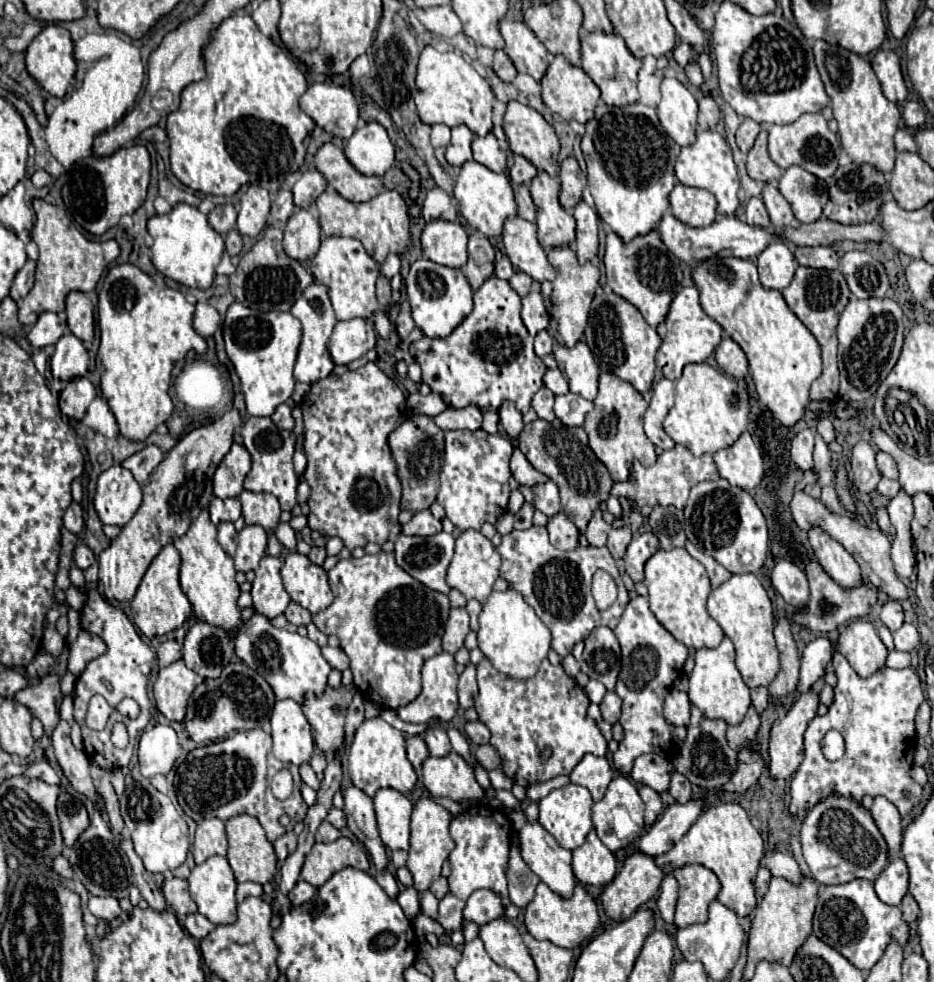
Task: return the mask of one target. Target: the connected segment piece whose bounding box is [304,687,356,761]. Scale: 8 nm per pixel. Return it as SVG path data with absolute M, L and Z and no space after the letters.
M326 687L322 697L306 695L304 699L304 715L312 725L316 747L326 755L328 761L334 757L334 753L338 753L338 749L342 749L344 717L354 693L354 687L350 691L344 687Z

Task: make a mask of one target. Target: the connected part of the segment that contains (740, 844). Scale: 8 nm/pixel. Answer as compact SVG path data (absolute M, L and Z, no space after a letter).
M716 803L698 817L698 821L688 829L688 833L668 853L658 855L656 861L664 873L674 873L678 867L694 863L700 863L706 869L714 871L722 883L718 901L722 901L722 905L726 905L728 909L734 909L734 913L744 919L758 905L754 877L758 873L762 857L764 841L750 823L748 813L738 803Z

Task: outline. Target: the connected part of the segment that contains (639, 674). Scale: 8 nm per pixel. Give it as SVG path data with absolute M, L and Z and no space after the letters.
M636 597L626 605L614 633L622 647L622 669L614 691L622 699L620 725L624 727L624 739L618 743L618 751L612 755L612 763L622 775L630 775L636 757L644 753L662 753L662 757L670 759L684 743L686 727L670 725L664 719L662 709L672 683L682 673L688 649L658 623L648 607L646 597Z

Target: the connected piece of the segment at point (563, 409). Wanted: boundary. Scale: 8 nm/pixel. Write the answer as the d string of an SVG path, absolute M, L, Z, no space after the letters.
M568 393L568 395L556 397L554 413L568 427L582 427L584 417L586 417L588 411L592 411L592 407L594 407L592 401L582 399L582 397L574 395L574 393Z

